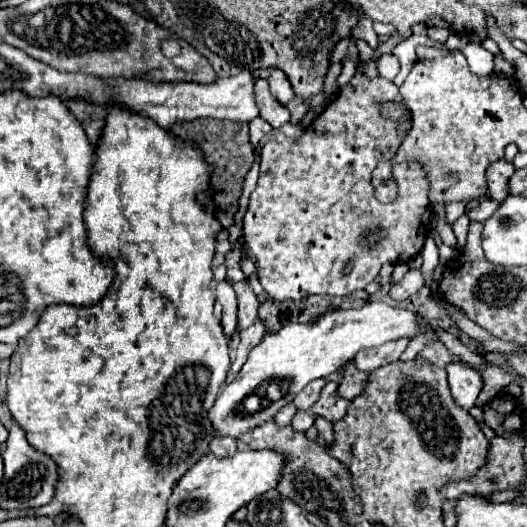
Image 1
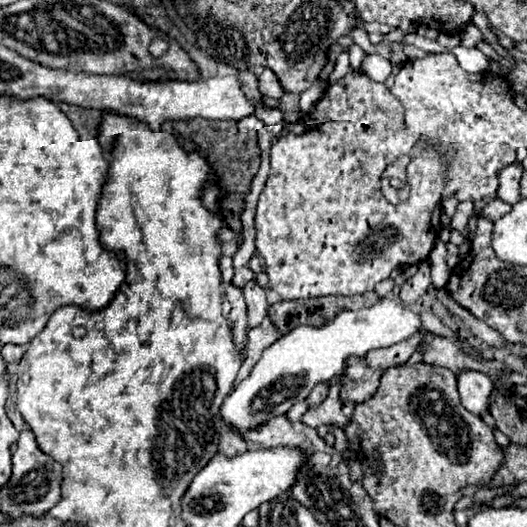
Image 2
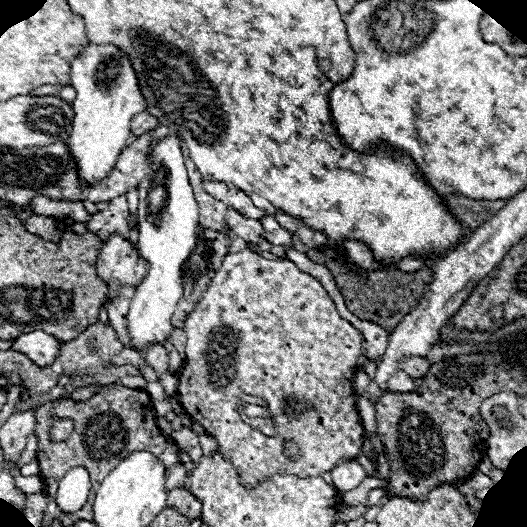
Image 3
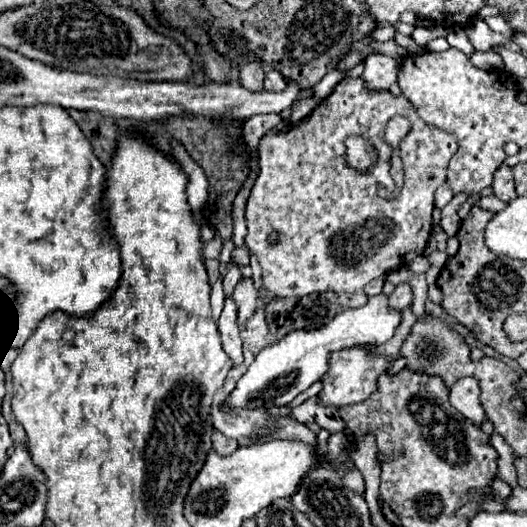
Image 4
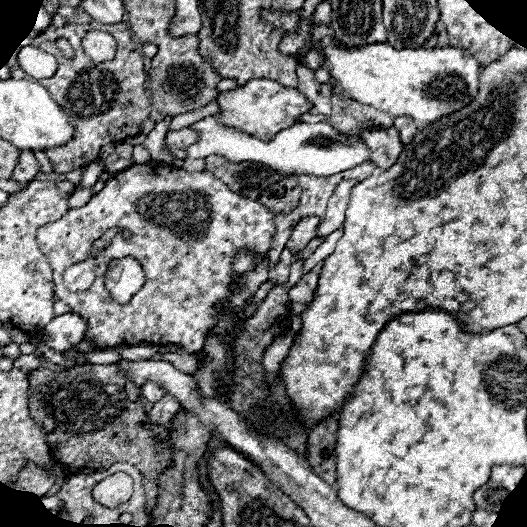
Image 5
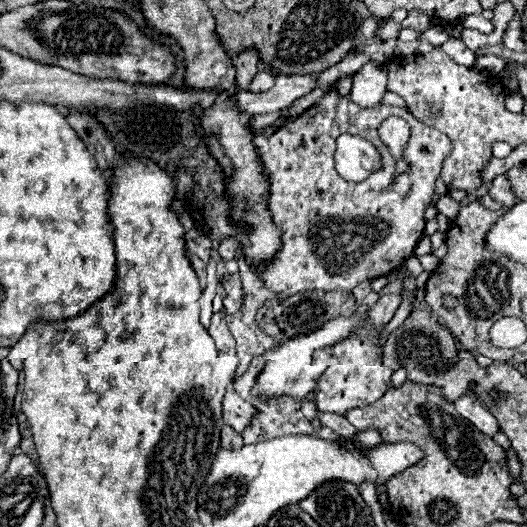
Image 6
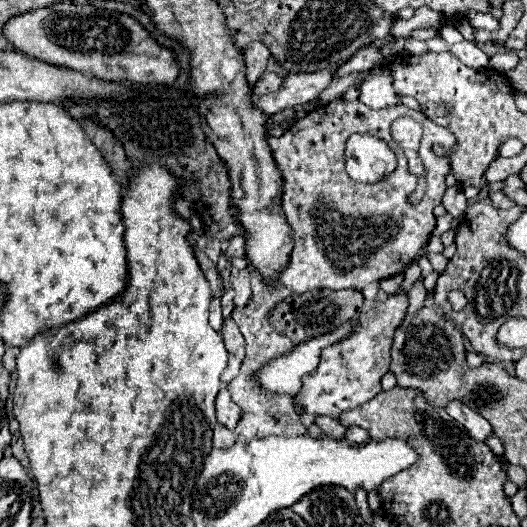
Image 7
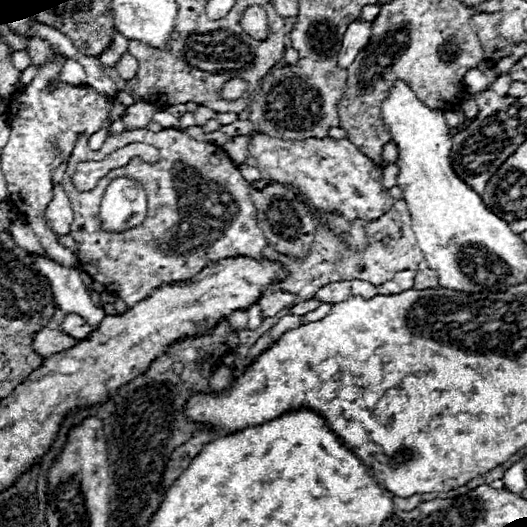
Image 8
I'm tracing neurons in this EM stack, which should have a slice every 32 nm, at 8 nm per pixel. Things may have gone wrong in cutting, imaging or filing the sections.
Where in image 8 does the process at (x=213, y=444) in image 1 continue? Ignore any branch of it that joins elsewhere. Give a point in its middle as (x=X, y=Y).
(x=425, y=278)

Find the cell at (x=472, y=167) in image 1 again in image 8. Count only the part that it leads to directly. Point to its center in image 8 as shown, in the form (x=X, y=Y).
(x=44, y=126)

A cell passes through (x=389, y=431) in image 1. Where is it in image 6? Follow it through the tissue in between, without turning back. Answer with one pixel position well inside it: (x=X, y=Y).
(x=463, y=483)

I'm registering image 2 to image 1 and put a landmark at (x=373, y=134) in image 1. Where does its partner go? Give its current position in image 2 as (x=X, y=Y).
(x=382, y=134)

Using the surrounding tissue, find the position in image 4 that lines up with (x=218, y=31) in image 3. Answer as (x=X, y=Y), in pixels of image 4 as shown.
(x=105, y=440)

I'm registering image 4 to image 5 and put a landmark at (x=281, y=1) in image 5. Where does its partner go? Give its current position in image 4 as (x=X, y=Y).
(x=399, y=471)

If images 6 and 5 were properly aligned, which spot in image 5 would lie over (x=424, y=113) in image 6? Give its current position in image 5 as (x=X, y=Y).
(x=41, y=273)

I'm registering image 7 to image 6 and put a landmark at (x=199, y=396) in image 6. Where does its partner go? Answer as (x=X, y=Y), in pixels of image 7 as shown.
(x=190, y=397)

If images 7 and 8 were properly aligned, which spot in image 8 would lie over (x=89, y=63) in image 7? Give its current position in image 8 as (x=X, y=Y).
(x=99, y=503)

